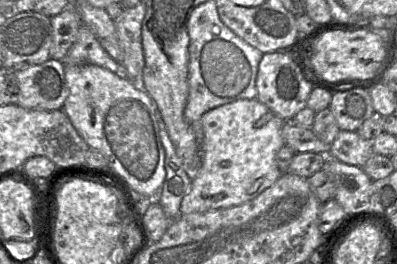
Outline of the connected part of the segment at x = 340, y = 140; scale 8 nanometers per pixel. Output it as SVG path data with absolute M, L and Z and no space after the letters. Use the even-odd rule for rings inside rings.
M340 130L330 146L328 158L362 167L373 153L372 141L361 137L356 131Z

